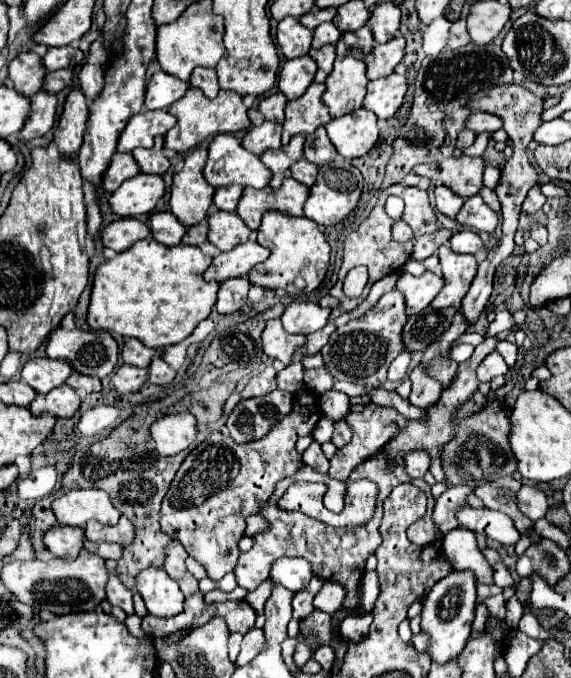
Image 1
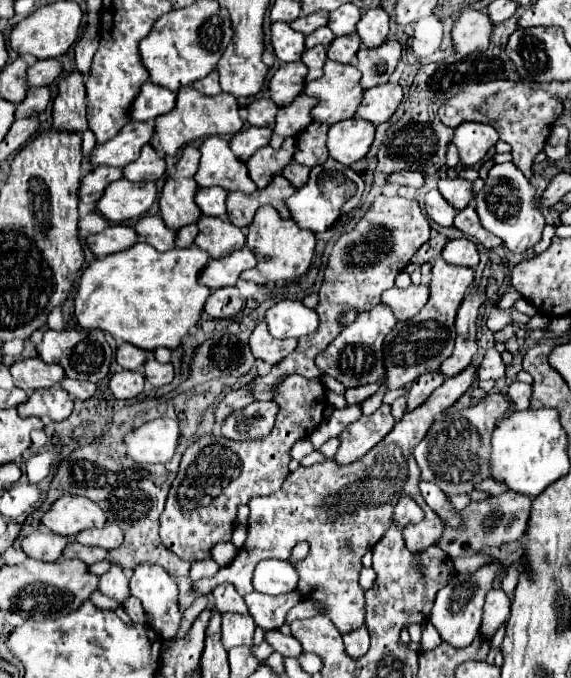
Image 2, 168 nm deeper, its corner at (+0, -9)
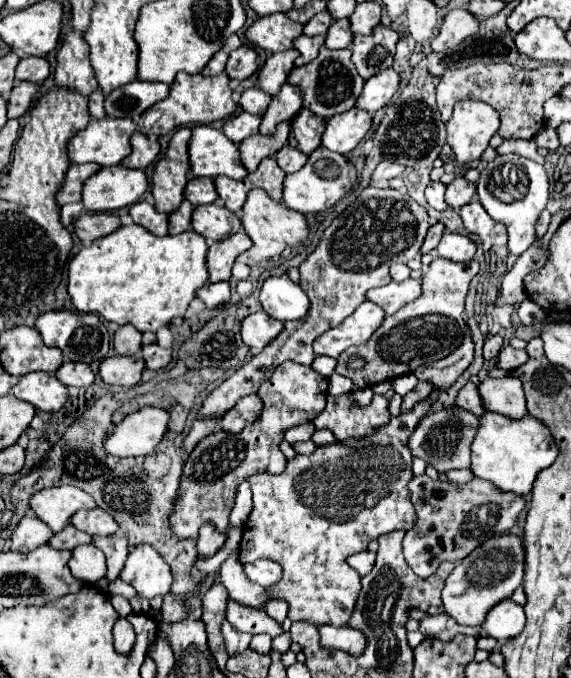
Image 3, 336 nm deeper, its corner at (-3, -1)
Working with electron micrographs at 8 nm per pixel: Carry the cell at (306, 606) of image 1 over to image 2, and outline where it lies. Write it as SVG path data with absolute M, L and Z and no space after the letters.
M253 592L245 596L245 604L249 608L249 614L253 616L255 624L263 630L277 630L283 624L287 624L287 612L301 602L301 594L283 594L283 596L267 596Z

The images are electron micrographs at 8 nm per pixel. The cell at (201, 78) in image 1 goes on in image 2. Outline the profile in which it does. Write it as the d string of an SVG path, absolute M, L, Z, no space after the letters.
M211 72L211 74L205 76L203 80L197 80L197 82L193 84L193 88L199 90L201 94L205 94L205 96L217 96L217 94L221 94L219 74L217 74L217 72Z

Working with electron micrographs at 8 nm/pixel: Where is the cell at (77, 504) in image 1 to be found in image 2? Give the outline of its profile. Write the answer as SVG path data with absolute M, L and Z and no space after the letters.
M61 496L41 518L43 526L61 536L75 536L87 528L103 528L105 512L85 496Z

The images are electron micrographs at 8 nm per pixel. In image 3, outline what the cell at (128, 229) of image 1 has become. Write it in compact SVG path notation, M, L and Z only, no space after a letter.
M96 212L96 214L86 214L74 220L74 232L76 236L88 244L100 236L106 236L108 232L114 232L120 226L120 220L116 214L110 212Z

